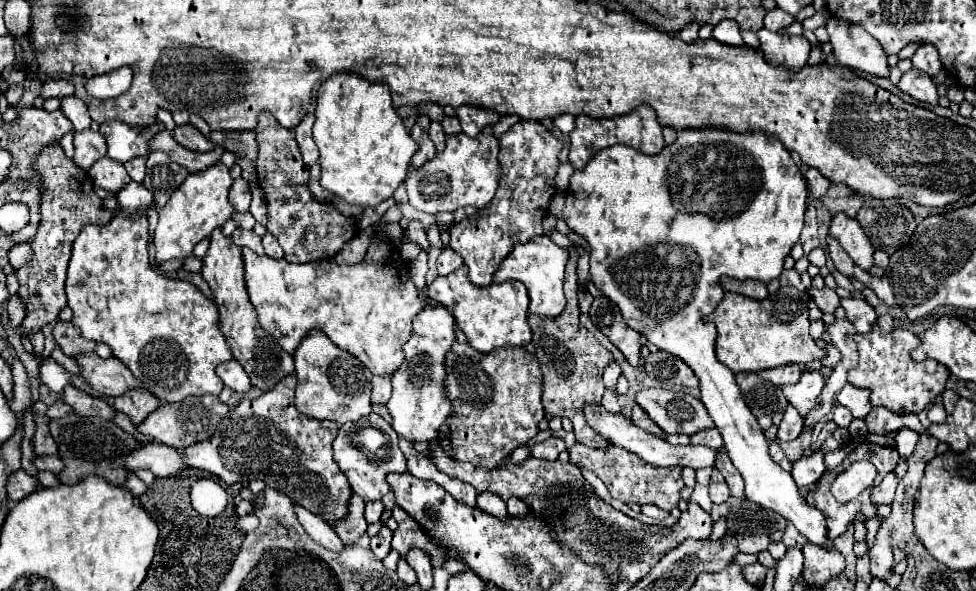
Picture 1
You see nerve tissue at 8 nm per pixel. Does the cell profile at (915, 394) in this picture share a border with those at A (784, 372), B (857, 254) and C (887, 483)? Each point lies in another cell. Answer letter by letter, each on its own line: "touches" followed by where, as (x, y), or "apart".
A: apart
B: apart
C: apart

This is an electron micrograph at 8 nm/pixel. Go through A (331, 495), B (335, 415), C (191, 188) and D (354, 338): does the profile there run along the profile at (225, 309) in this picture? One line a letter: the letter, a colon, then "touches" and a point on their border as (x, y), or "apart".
A: touches (278, 380)
B: touches (293, 363)
C: touches (213, 230)
D: touches (256, 310)

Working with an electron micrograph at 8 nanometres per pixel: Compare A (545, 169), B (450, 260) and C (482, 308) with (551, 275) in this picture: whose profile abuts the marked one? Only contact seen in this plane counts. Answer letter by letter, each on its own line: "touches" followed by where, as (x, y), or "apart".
A: touches (511, 252)
B: apart
C: touches (524, 287)

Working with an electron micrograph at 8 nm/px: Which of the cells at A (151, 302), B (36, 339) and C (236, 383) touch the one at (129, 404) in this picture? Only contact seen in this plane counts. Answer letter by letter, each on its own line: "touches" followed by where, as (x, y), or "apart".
A: touches (152, 394)
B: apart
C: apart

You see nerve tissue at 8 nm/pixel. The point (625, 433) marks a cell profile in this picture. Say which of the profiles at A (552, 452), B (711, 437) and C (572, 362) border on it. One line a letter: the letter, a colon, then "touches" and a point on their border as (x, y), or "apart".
A: apart
B: touches (703, 445)
C: touches (589, 423)

